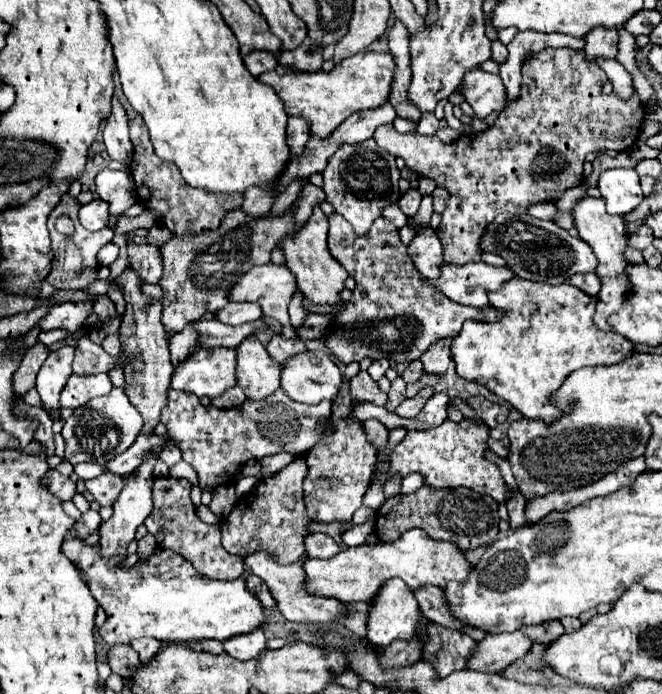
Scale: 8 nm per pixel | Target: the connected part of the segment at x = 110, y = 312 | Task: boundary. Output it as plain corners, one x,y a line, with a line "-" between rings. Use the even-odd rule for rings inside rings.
99,296
99,298
95,300
95,304
93,304
93,310
97,312
97,316
99,316
99,320
101,320
101,322
117,318
115,304
113,304
113,300
111,300
111,298
107,298
107,296

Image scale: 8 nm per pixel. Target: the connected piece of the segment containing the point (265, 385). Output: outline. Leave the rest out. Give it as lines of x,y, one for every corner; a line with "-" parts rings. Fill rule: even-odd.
255,336
237,346
237,384
251,400
261,400
281,386
281,364
267,354

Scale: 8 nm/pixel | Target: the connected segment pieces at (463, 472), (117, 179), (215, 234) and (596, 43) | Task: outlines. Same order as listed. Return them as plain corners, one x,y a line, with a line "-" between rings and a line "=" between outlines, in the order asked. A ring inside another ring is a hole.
449,418
437,428
409,430
403,442
399,442
389,454
389,470
385,480
391,480
393,476
403,478
409,474
421,474
425,478
425,484
431,488
465,486
479,494
487,494
497,502
505,502
507,486
497,466
483,458
483,452
487,448
487,434
489,434
487,426
473,424
471,420
451,422
=
103,168
95,178
95,192
101,200
109,202
111,216
121,216
129,206
137,202
137,190
133,176
125,170
109,170
=
239,208
231,210
215,230
197,234
191,240
171,238
161,246
163,274
159,286
163,298
157,300
163,308
163,326
167,332
179,332
187,322
203,318
203,314
215,314
229,304
229,288
241,280
241,276
259,264
271,260
271,250
293,230
291,212
281,218
251,218
=
593,28
585,36
585,58
589,62
615,60
617,56
617,28

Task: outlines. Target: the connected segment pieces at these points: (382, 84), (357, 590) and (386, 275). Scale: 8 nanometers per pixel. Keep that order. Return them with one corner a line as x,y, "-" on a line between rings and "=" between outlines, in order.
359,52
351,58
345,58
339,66
335,66
329,74
325,72
291,72
289,68
277,66
271,72
259,76
261,82
269,84
277,96
285,104
285,112
289,116
305,116
311,122
311,134
319,138
329,136
341,124
341,120
349,118
353,112
379,108
389,100
389,92
393,86
395,60
393,56
381,52
=
413,528
407,530
401,538
397,538
391,544
379,542
377,546
355,546
341,550
337,556
329,560
309,558
305,562
305,574
307,574
307,592
317,596
331,596
341,602
371,602
373,596
381,590
381,584
391,578
401,578
411,590
423,588
427,584
445,588
447,582
465,582
469,578
469,572
473,566
469,564
463,550
459,550
453,542
433,540
423,530
=
339,214
329,216
329,250
357,282
353,298
335,316
335,328
325,340
327,348
343,364
361,362
367,356
411,362
431,344
443,338
455,338
467,318
477,322
487,320
481,310
453,304
437,288
429,288
425,278
413,268
399,230
385,218
377,218
369,234
357,236

